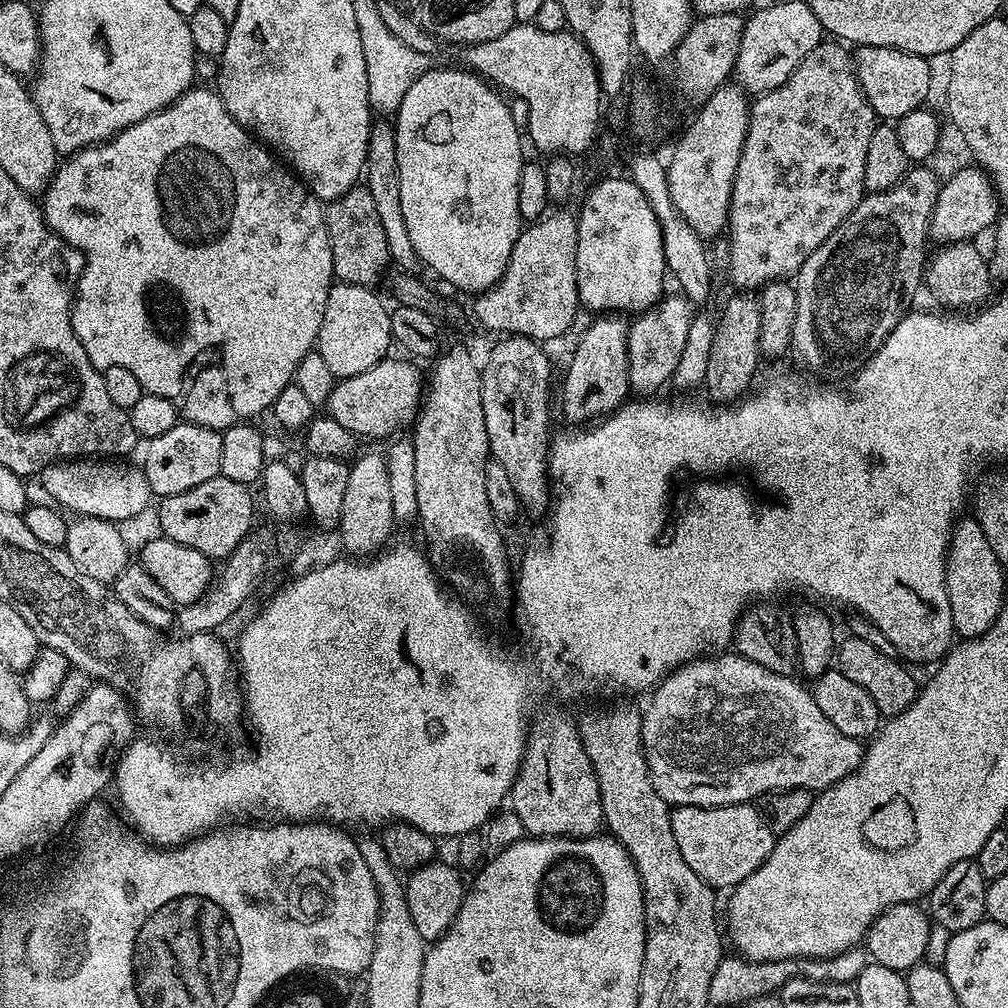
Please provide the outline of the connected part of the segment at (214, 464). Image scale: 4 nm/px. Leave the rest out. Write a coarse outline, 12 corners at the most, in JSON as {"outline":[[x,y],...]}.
{"outline":[[177,422],[147,441],[153,497],[220,475],[222,435]]}

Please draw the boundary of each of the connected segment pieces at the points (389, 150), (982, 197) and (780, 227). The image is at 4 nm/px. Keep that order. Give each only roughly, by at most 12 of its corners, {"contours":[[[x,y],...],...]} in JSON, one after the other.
{"contours":[[[396,129],[370,130],[363,183],[374,198],[388,254],[402,272],[420,259],[406,234]],[[983,168],[940,185],[928,227],[937,245],[975,241],[1001,215]],[[825,39],[748,110],[728,276],[759,290],[866,195],[878,117]]]}

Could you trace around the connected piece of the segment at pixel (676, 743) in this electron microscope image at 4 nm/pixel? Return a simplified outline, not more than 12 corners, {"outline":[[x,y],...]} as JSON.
{"outline":[[689,660],[642,712],[670,806],[819,794],[866,751],[792,676]]}

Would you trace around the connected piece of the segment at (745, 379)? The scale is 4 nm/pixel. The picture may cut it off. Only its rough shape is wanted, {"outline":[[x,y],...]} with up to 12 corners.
{"outline":[[736,294],[715,323],[704,389],[741,399],[761,359],[759,301]]}

